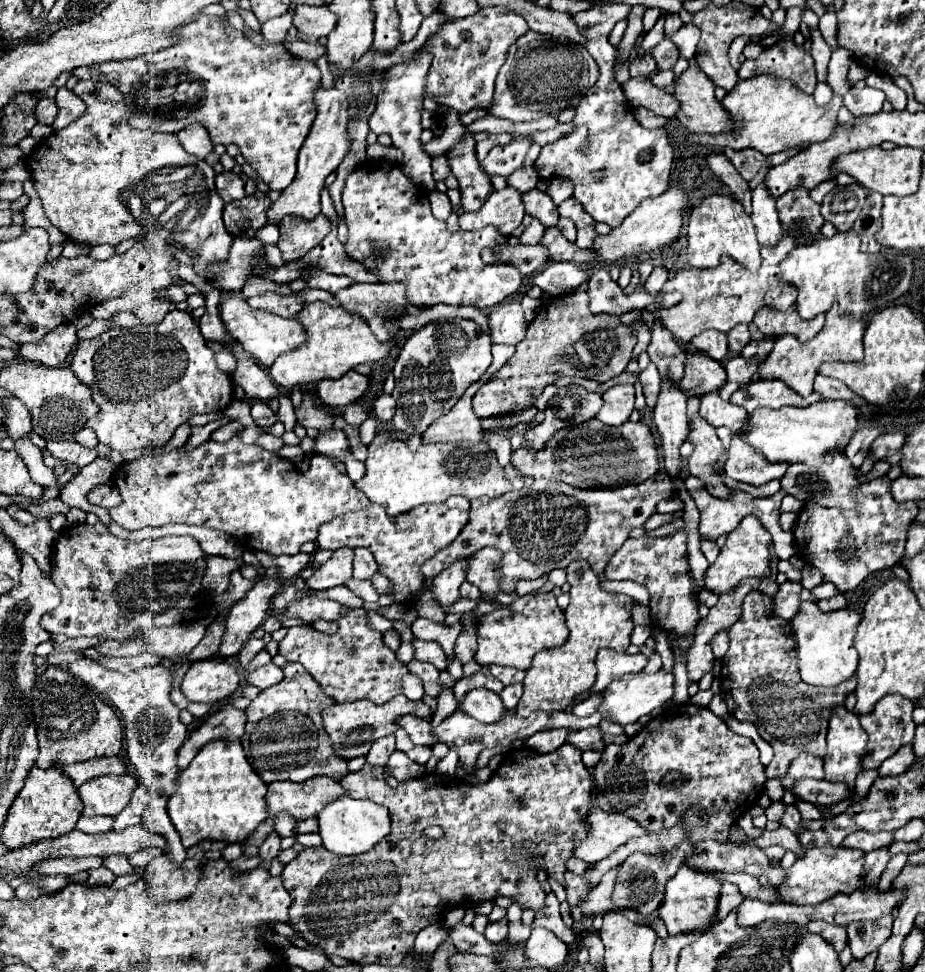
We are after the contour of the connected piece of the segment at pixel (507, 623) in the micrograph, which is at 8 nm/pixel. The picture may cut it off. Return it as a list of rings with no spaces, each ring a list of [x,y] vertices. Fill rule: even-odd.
[[[551,592],[535,594],[529,598],[521,614],[513,614],[507,608],[499,608],[485,614],[485,620],[481,620],[481,628],[477,630],[479,646],[475,652],[475,662],[483,666],[499,664],[499,666],[515,666],[527,670],[535,652],[539,652],[541,648],[561,646],[567,640],[567,636],[569,632],[565,626],[565,616],[557,606],[555,596]]]

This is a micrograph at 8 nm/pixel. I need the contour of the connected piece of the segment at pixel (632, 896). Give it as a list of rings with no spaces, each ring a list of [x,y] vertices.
[[[631,854],[617,872],[617,882],[615,890],[611,894],[611,900],[615,902],[617,908],[635,908],[639,912],[653,912],[657,910],[657,904],[661,904],[663,894],[665,894],[665,882],[673,872],[677,872],[679,860],[673,856],[647,856],[647,854]]]

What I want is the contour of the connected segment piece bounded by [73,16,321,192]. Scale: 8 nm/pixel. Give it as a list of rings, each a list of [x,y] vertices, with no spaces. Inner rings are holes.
[[[199,16],[195,22],[177,28],[175,36],[177,42],[159,52],[131,60],[75,68],[73,74],[79,80],[115,84],[123,96],[131,96],[129,106],[133,112],[145,112],[145,118],[131,118],[135,128],[175,134],[191,122],[201,122],[209,130],[213,144],[237,144],[245,160],[259,172],[269,190],[285,190],[295,178],[299,148],[317,116],[313,88],[321,82],[319,66],[313,60],[295,58],[281,42],[251,44],[243,32],[235,30],[231,24],[223,24],[221,18],[215,16]]]

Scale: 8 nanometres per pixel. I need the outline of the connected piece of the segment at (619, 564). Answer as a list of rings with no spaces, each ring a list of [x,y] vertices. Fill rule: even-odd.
[[[681,528],[669,536],[641,536],[629,538],[613,556],[613,560],[605,568],[605,576],[609,580],[635,580],[647,586],[651,594],[649,610],[651,622],[655,628],[669,632],[675,638],[675,654],[687,656],[693,640],[693,628],[699,622],[699,602],[695,596],[695,580],[689,570],[687,558],[687,530]]]

